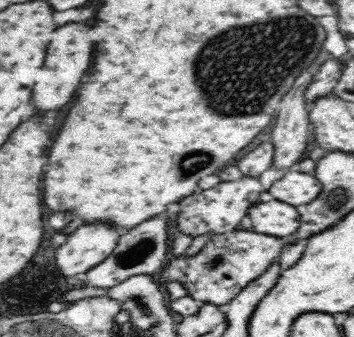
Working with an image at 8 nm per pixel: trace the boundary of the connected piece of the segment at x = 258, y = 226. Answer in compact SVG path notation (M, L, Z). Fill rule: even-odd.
M277 199L253 205L248 216L255 232L280 238L295 233L300 224L298 209Z

